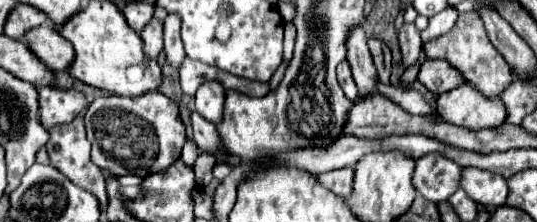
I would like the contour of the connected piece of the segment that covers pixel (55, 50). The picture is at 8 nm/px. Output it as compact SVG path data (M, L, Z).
M41 25L31 29L27 35L27 45L31 51L53 71L67 71L75 59L75 51L67 39L59 35L55 27Z

